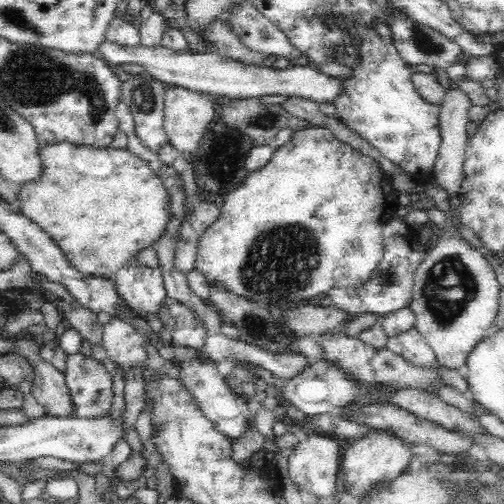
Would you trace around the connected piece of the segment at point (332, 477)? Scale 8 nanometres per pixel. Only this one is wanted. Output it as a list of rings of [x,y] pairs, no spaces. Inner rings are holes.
[[[313,434],[287,453],[288,478],[299,492],[328,498],[335,494],[338,462],[338,443]]]

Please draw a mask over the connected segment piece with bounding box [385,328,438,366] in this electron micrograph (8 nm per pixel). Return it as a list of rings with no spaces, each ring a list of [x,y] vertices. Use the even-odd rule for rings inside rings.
[[[410,328],[397,335],[389,336],[385,345],[396,354],[402,354],[414,364],[434,366],[438,364],[427,340],[415,329]]]

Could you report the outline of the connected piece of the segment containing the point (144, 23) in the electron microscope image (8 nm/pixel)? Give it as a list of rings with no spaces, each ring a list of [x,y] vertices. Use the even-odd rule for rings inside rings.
[[[146,3],[140,10],[137,19],[142,44],[149,47],[162,45],[164,34],[171,30],[170,17],[162,14],[154,4]]]

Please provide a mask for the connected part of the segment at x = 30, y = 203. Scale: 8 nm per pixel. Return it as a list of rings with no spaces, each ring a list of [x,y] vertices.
[[[62,142],[43,146],[42,163],[47,168],[45,178],[32,187],[20,190],[20,212],[41,226],[60,248],[68,264],[83,276],[108,279],[132,260],[138,259],[144,250],[156,246],[175,218],[172,212],[173,194],[166,189],[152,166],[127,147],[96,149],[90,145]]]

